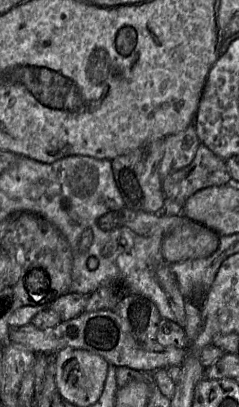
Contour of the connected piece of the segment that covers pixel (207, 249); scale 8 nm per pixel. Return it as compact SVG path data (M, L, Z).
M189 218L170 230L164 237L161 251L169 264L189 259L206 258L219 246L219 234Z

